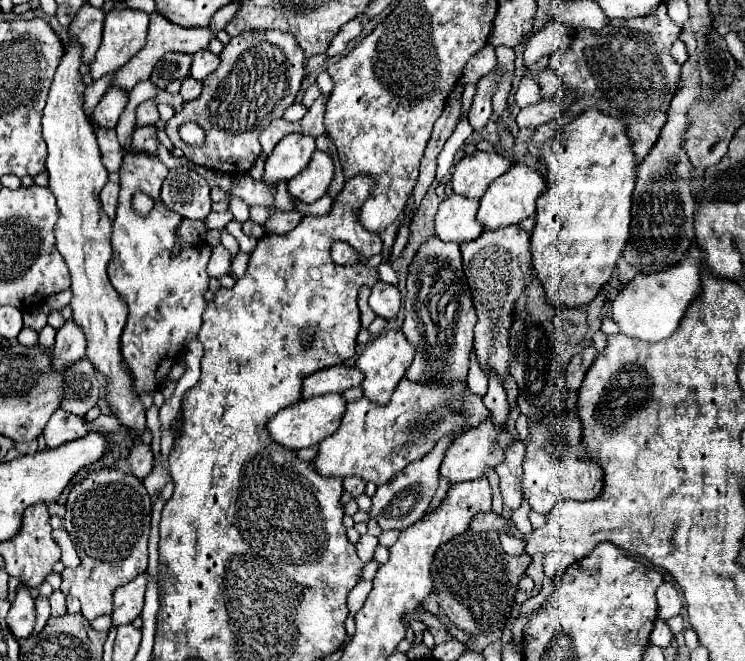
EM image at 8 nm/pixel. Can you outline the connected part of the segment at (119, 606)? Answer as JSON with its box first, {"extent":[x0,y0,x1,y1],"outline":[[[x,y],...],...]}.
{"extent":[113,574,145,626],"outline":[[[139,574],[129,584],[119,586],[113,592],[113,624],[123,626],[131,624],[143,610],[143,594],[145,594],[145,574]]]}

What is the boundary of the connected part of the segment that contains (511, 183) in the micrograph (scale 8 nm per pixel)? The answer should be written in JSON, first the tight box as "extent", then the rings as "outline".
{"extent":[477,164,547,230],"outline":[[[513,164],[503,176],[499,176],[485,192],[479,204],[477,220],[487,228],[487,230],[499,230],[511,224],[519,224],[521,220],[535,216],[535,200],[543,194],[547,188],[547,180],[533,168],[525,164]]]}

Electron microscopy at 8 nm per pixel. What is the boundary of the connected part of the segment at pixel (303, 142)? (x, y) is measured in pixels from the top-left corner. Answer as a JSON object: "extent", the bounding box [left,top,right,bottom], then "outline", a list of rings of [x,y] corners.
{"extent":[263,134,315,186],"outline":[[[289,134],[279,140],[273,152],[265,160],[263,181],[276,186],[281,180],[295,178],[311,160],[315,152],[315,138],[305,134]]]}

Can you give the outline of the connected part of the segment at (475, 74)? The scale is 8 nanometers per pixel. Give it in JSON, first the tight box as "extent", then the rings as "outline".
{"extent":[459,44,495,84],"outline":[[[487,44],[481,52],[477,52],[465,64],[459,82],[461,84],[477,84],[477,80],[487,76],[487,72],[491,72],[493,68],[495,68],[495,48],[491,44]]]}

